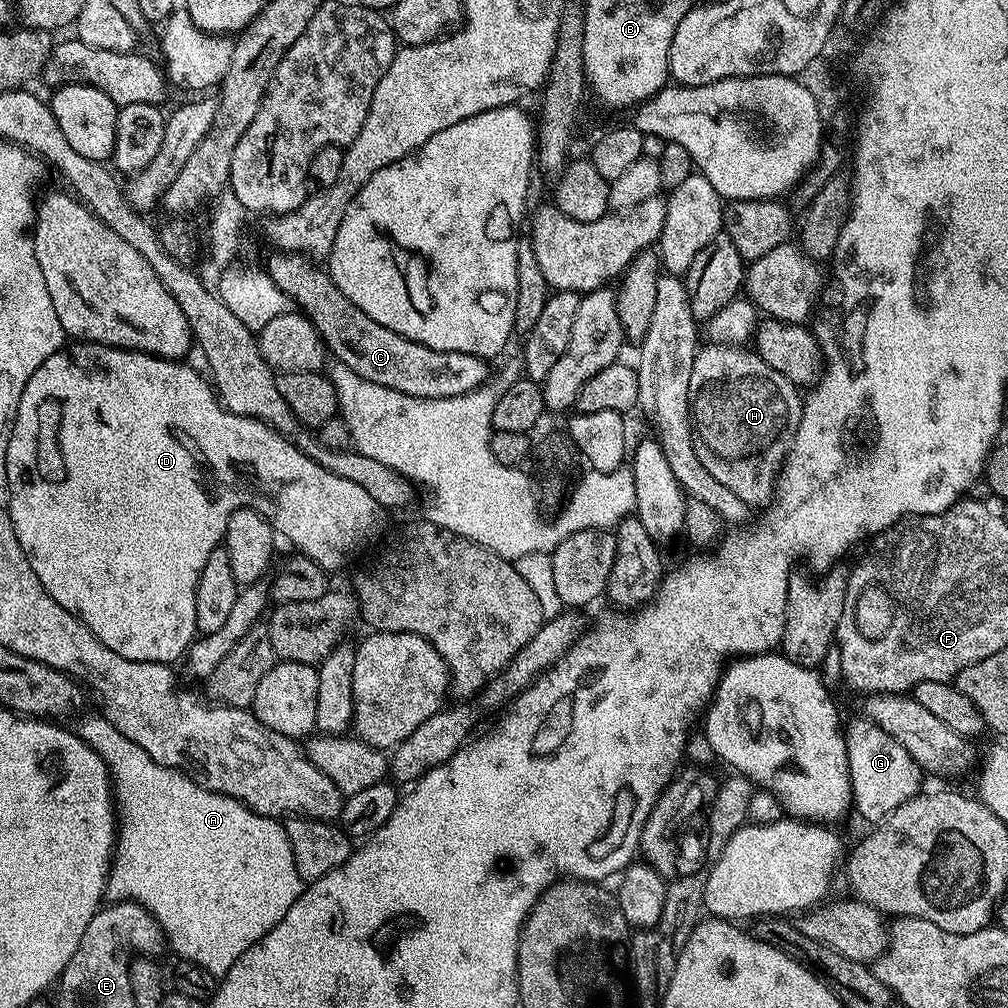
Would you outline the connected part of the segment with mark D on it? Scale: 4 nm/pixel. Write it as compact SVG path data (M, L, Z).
M69 343L67 346L59 348L54 354L50 354L50 358L46 358L46 362L42 362L42 366L38 366L38 370L34 370L30 382L26 382L26 390L22 394L22 402L18 406L18 414L6 450L6 478L8 479L8 503L6 507L10 514L10 522L14 522L14 534L18 534L18 542L22 546L34 574L38 574L38 578L44 589L50 594L50 598L54 598L54 602L58 602L58 606L70 610L70 614L78 617L92 631L94 638L98 638L98 642L110 646L110 650L114 650L114 654L122 654L122 658L130 658L134 662L158 662L159 664L171 665L172 660L178 659L179 656L181 659L191 648L193 640L197 639L196 591L198 590L198 580L202 578L202 572L206 562L210 559L210 554L214 554L214 550L221 547L226 534L228 524L222 524L220 516L230 516L234 510L240 508L236 505L236 484L240 484L238 476L244 476L244 460L250 460L246 450L244 450L244 442L240 440L240 436L244 436L244 416L240 416L237 420L220 420L220 411L222 414L226 414L228 410L221 403L209 377L207 375L204 375L205 377L199 376L190 365L184 363L180 360L167 360L161 356L152 356L148 352L133 352L130 348L112 348L109 344Z

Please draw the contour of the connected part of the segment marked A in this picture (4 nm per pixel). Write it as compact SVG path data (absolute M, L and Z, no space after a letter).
M97 714L97 716L88 716L78 727L78 734L101 756L108 764L112 773L112 786L114 789L114 800L118 805L118 839L114 853L114 867L106 881L106 896L112 902L132 901L142 905L152 913L152 919L162 931L168 935L168 944L177 952L180 960L189 960L214 974L218 978L227 976L229 970L238 962L248 950L258 944L263 936L270 934L282 918L286 918L286 910L294 906L294 902L304 891L306 882L298 874L298 866L294 862L294 850L288 841L287 827L279 819L270 816L259 816L257 812L252 811L246 804L239 800L223 796L217 792L211 792L202 787L201 784L195 784L185 772L180 772L177 768L167 768L154 758L142 746L130 742L126 734L122 734L107 717Z

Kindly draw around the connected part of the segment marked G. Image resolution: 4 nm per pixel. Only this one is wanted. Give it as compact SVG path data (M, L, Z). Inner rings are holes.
M859 719L852 725L847 725L844 733L854 808L855 811L856 808L860 811L860 816L864 820L883 822L895 808L917 795L914 771L917 771L918 765L899 742L890 734L886 734L886 730L882 730L867 719Z

